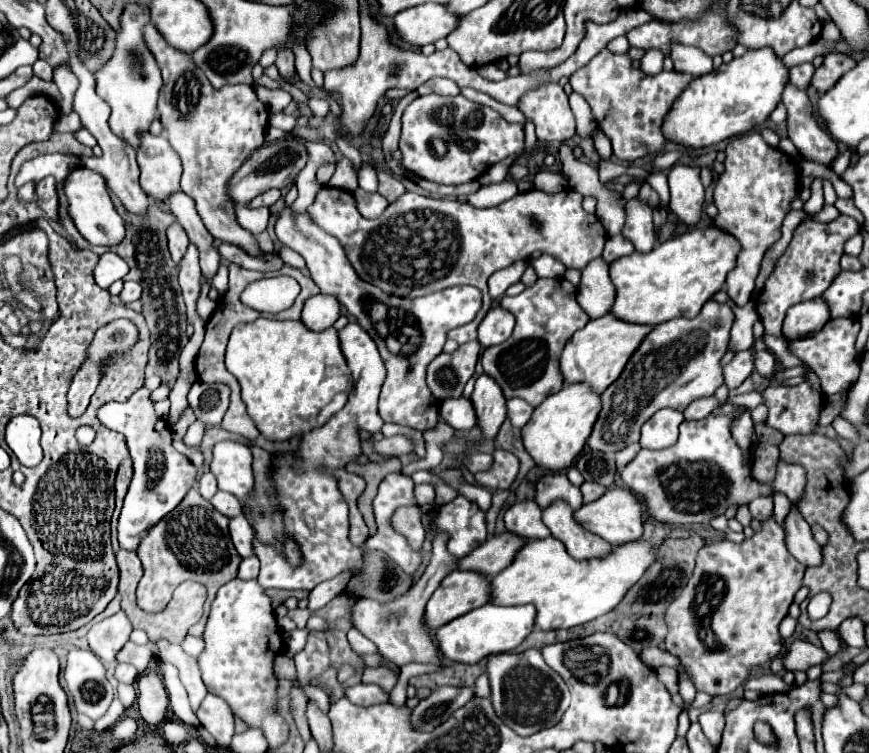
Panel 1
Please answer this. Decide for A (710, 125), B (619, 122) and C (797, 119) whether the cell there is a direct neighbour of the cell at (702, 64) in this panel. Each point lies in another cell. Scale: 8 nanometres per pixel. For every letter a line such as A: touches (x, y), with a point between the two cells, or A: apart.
A: touches (704, 74)
B: touches (684, 72)
C: apart

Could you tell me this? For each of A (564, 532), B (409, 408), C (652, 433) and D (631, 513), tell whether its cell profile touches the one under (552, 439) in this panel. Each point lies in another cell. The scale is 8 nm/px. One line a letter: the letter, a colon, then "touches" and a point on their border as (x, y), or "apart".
A: apart
B: apart
C: apart
D: apart

